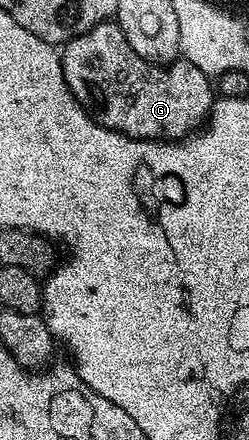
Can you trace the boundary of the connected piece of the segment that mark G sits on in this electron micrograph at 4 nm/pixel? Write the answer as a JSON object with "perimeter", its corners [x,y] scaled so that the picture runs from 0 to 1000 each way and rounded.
{"perimeter":[[[466,48],[406,50],[382,64],[301,82],[257,98],[241,116],[253,173],[269,182],[269,200],[301,218],[321,241],[337,241],[398,284],[518,314],[590,314],[703,323],[739,318],[819,289],[839,252],[863,230],[863,195],[843,170],[819,168],[783,145],[715,136],[675,145],[635,145],[574,136],[526,100],[510,100],[510,82]]]}

